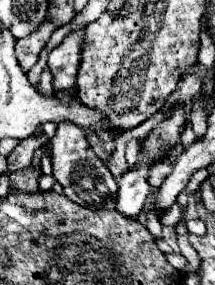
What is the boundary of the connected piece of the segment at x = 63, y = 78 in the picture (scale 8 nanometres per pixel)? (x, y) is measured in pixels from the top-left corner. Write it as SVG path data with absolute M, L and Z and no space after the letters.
M75 31L65 41L51 51L49 55L49 71L53 75L53 89L55 93L67 91L69 95L77 97L77 71L79 71L79 61L81 61L81 39L83 31Z

